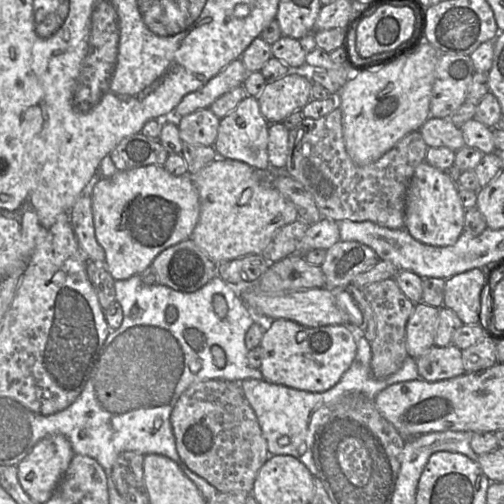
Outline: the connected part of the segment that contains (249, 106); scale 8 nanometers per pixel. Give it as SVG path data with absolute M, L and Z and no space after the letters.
M246 95L233 111L220 119L218 135L213 144L217 157L244 162L256 170L269 169L269 125L260 112L257 98Z

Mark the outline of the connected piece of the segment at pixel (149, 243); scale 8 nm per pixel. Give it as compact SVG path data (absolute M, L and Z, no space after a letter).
M148 165L139 168L133 168L126 171L116 171L111 177L96 177L89 188L92 201L92 214L94 220L94 230L97 242L103 248L105 253L105 264L114 280L125 280L134 275L140 275L156 256L163 250L191 238L193 230L198 222L200 215L199 194L190 175L173 176L164 166Z

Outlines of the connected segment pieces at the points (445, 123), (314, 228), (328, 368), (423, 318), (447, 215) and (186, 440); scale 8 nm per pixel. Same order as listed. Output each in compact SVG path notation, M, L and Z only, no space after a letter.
M429 117L419 132L428 147L447 147L458 151L466 145L461 129L449 118Z
M321 218L317 223L308 226L294 254L304 255L313 249L327 250L339 241L340 235L337 222Z
M277 319L264 333L260 347L263 361L259 369L264 380L307 392L325 392L340 380L352 364L357 340L343 325L309 328L291 320Z
M417 303L406 324L406 349L416 359L434 345L439 308Z
M426 161L421 162L416 167L406 192L404 224L410 235L432 246L454 245L464 229L465 211L457 182L453 182L447 172Z
M206 380L190 386L179 397L170 417L176 449L186 466L218 492L252 495L253 485L270 454L256 414L242 392L232 392L223 380Z

